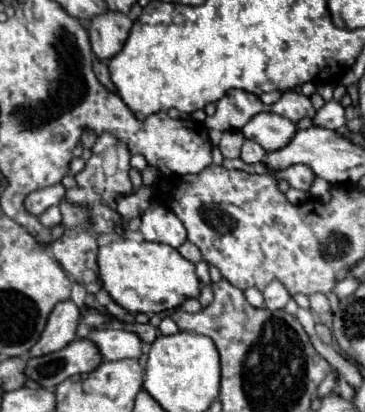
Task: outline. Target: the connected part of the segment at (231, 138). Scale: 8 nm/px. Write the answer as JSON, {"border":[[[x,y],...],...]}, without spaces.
{"border":[[[226,131],[222,135],[222,141],[220,141],[220,151],[224,155],[224,159],[236,159],[240,157],[240,147],[242,147],[242,141],[244,141],[244,135],[240,131]]]}

